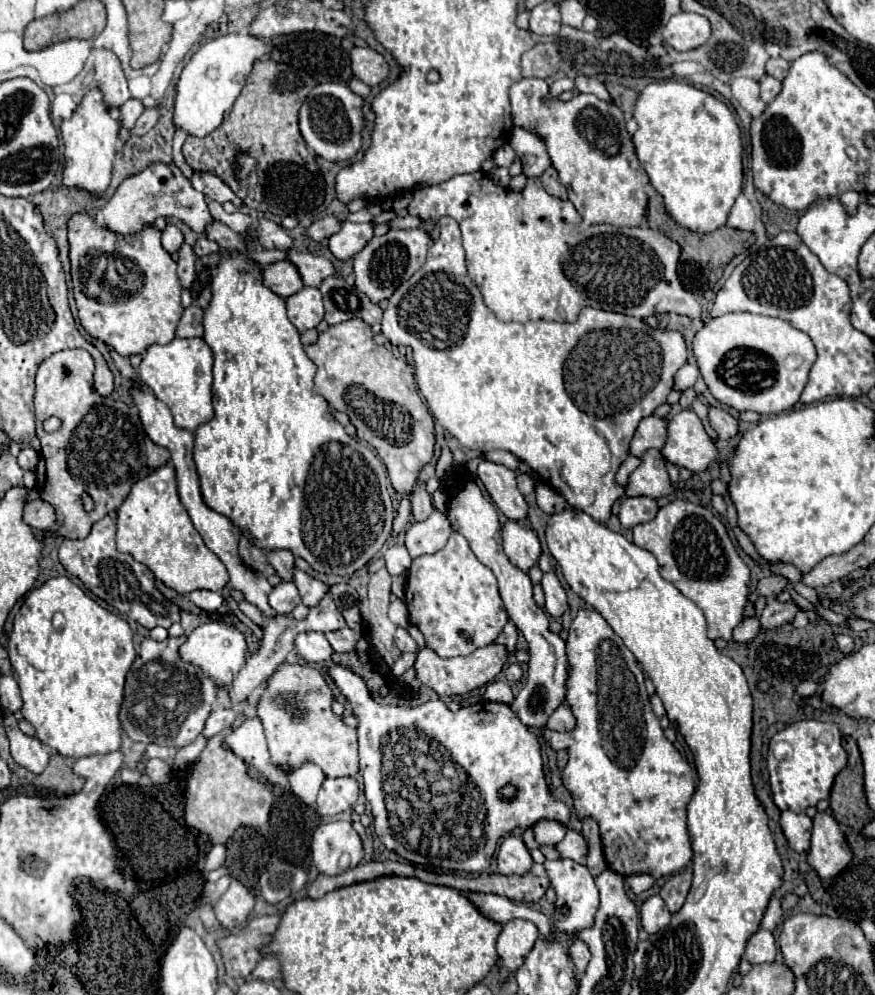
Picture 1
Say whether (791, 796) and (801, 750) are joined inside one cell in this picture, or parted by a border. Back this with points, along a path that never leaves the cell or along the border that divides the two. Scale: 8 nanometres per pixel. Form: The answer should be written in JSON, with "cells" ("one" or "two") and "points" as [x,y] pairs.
{"cells":"one","points":[[799,773]]}

